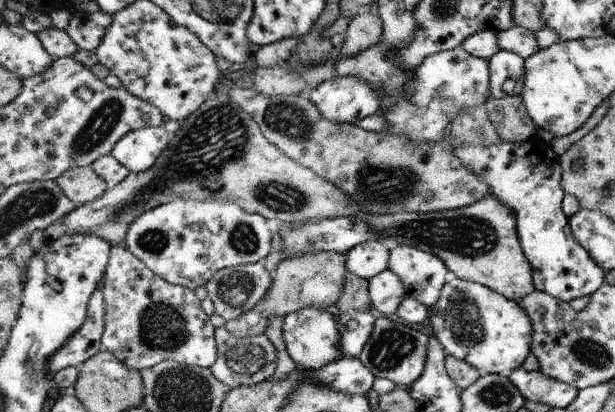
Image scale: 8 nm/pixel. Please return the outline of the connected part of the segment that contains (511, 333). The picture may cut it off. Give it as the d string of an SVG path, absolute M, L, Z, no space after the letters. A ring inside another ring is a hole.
M460 278L443 287L426 326L443 345L446 355L455 356L488 375L509 377L524 364L534 342L534 325L519 303L483 284Z

